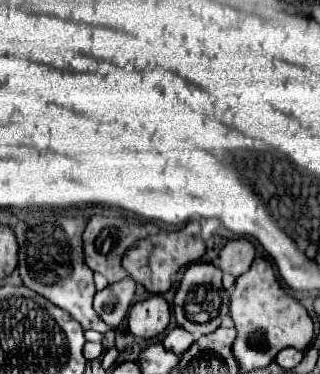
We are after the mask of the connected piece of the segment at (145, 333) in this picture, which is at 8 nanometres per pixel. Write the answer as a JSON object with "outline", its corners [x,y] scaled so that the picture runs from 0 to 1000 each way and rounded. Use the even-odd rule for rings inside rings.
{"outline":[[[503,789],[459,794],[447,805],[428,805],[397,848],[403,885],[422,901],[472,906],[516,885],[528,869],[528,816]]]}

